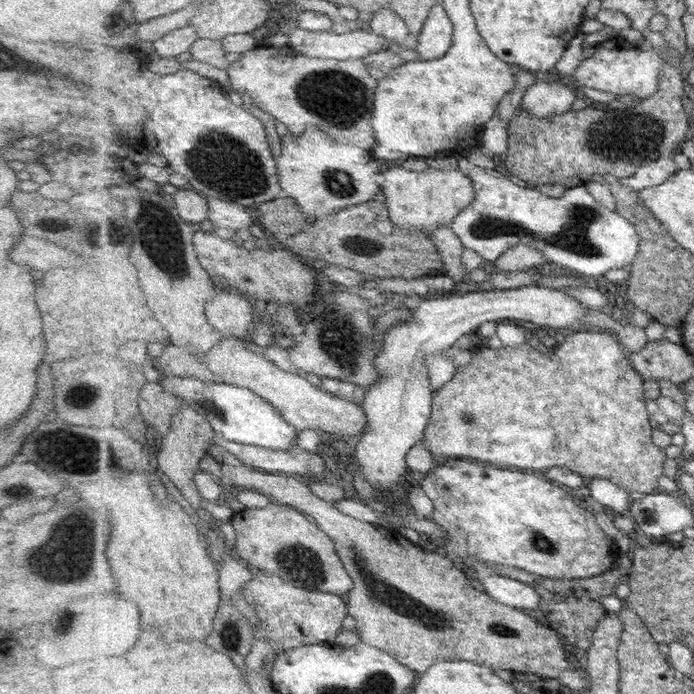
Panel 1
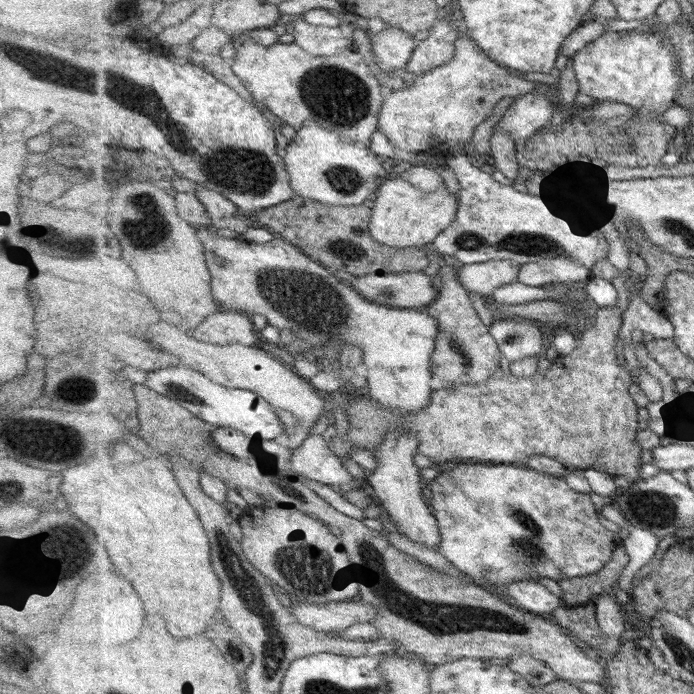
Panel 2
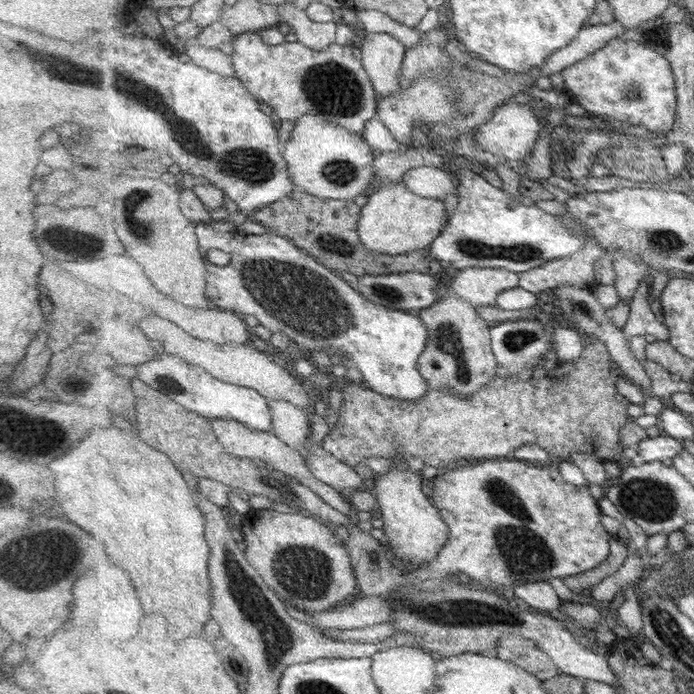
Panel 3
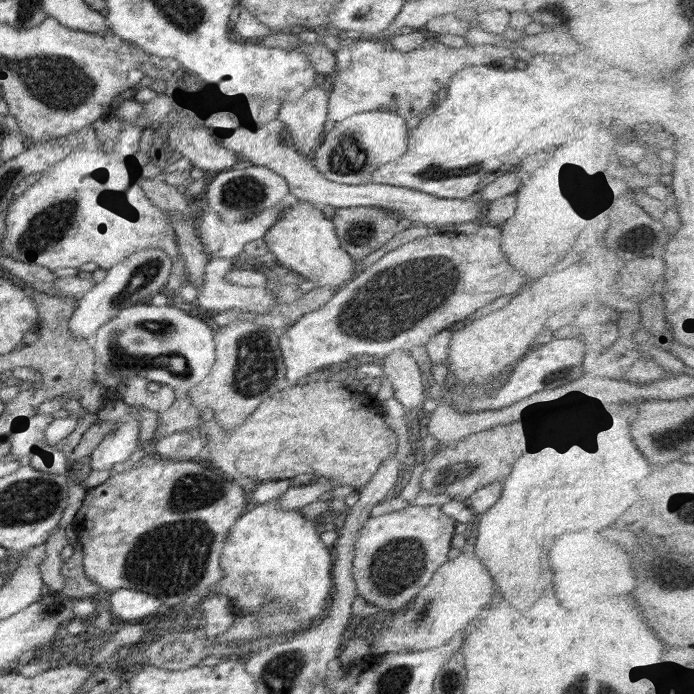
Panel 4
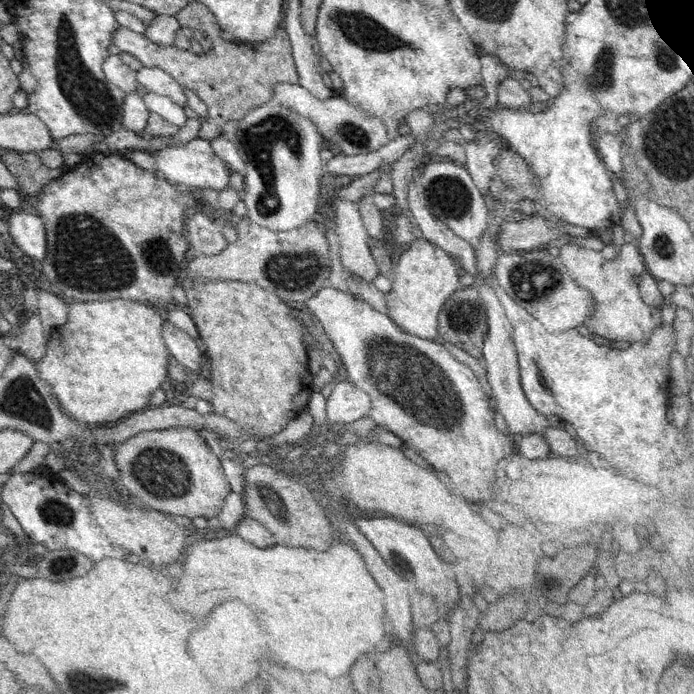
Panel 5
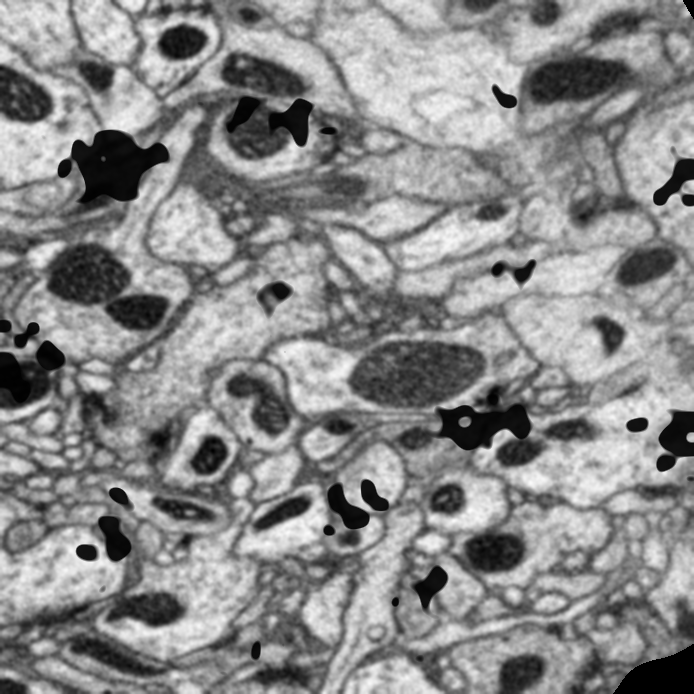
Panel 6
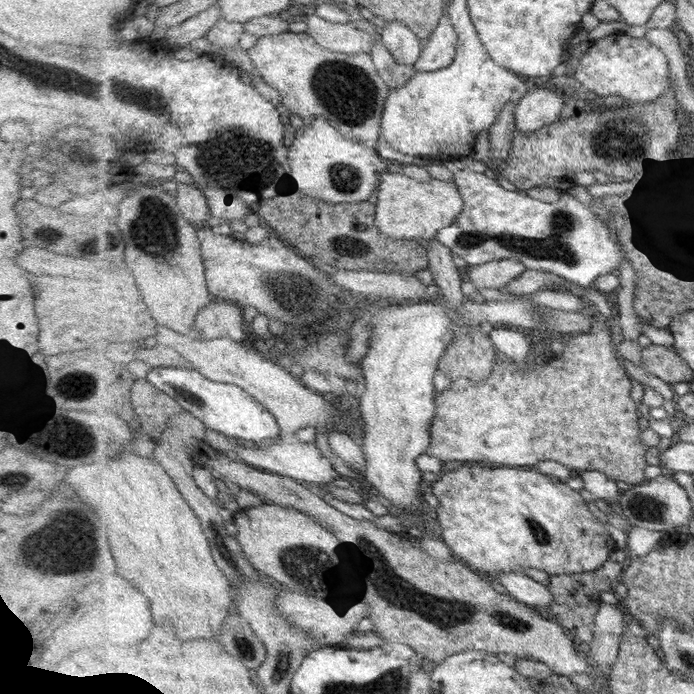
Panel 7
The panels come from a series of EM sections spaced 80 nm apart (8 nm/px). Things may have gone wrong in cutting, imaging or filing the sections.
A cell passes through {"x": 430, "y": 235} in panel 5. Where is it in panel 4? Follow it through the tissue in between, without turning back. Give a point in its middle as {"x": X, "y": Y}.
{"x": 222, "y": 241}

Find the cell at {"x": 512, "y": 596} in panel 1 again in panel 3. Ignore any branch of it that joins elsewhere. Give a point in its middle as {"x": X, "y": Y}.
{"x": 542, "y": 596}

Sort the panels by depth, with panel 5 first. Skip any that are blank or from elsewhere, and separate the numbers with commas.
5, 4, 6, 3, 2, 7, 1

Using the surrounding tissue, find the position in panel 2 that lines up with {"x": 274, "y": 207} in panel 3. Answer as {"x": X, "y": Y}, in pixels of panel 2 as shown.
{"x": 280, "y": 211}

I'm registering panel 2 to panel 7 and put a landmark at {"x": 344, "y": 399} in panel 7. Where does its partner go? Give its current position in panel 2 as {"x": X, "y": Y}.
{"x": 352, "y": 399}

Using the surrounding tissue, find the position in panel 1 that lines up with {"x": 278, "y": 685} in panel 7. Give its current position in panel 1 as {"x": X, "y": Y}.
{"x": 262, "y": 677}

